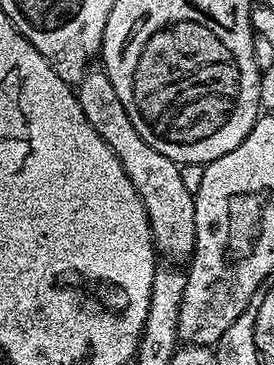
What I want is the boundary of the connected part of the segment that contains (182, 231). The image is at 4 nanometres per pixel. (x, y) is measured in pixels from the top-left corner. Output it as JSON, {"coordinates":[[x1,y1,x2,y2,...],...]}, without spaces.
{"coordinates":[[89,69,75,92,82,105,82,113,86,113,86,121,90,121,94,133,98,133,98,137,114,149,122,169,126,169,126,177,130,177,138,197,142,197,152,230,153,248,163,258,165,255,168,261,191,260,196,245,194,197,182,182,180,164,158,153,158,149,146,145,146,141,138,137,138,129,134,129,122,101,118,101,118,93,114,93,114,85,110,85,110,77,103,69]]}

